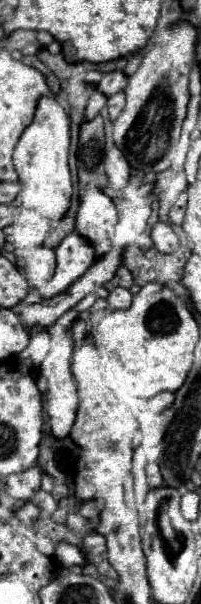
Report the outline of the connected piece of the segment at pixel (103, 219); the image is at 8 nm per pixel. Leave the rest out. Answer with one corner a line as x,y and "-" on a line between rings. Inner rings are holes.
89,187
75,215
75,233
95,249
97,257
105,257
113,249
111,235
115,225
117,209
113,201
97,187

